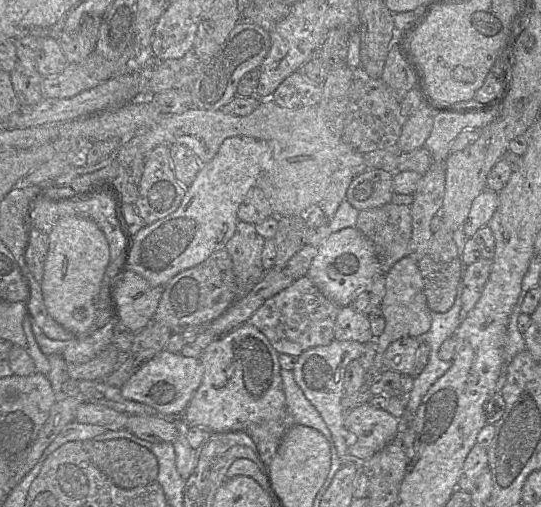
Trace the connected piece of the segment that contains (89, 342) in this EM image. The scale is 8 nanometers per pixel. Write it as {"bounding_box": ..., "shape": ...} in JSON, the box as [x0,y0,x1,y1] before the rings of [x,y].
{"bounding_box":[31,316,115,364],"shape":[[[111,316],[111,320],[102,328],[65,341],[48,338],[34,322],[31,322],[31,329],[43,354],[46,356],[59,354],[67,364],[83,364],[94,359],[101,351],[112,345],[114,325],[115,316]]]}

